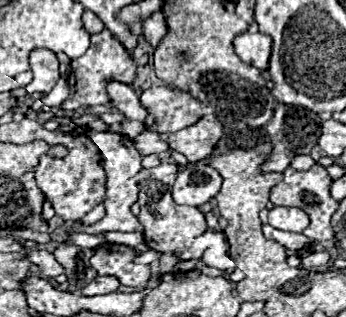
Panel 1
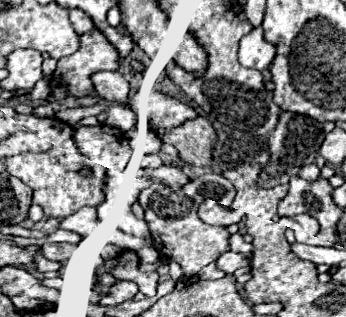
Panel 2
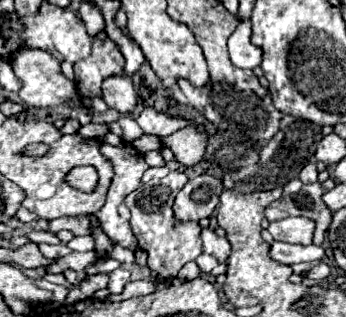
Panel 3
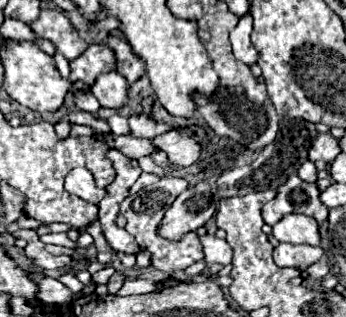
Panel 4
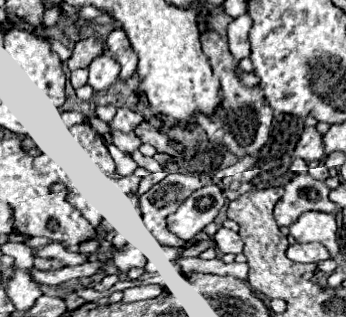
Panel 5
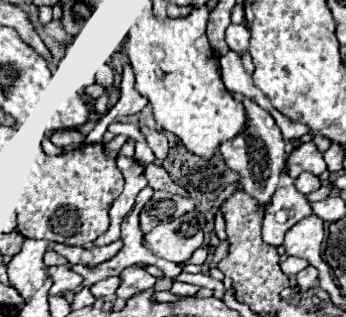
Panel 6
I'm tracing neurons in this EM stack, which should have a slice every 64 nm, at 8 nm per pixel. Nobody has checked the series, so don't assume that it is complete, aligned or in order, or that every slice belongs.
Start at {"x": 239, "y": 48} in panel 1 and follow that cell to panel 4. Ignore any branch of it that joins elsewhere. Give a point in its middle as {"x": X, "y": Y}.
{"x": 244, "y": 52}

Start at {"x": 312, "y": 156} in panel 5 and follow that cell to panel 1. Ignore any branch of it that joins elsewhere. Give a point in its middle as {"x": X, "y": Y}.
{"x": 336, "y": 136}

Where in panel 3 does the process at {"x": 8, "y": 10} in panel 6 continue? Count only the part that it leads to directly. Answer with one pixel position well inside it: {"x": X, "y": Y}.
{"x": 28, "y": 1}

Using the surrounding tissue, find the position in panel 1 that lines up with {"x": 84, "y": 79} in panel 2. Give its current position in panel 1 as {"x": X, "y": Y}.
{"x": 95, "y": 83}

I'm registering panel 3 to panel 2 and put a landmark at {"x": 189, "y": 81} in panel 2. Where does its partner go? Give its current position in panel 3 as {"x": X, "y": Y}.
{"x": 190, "y": 84}

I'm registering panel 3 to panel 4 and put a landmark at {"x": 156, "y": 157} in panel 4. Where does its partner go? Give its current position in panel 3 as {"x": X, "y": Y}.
{"x": 160, "y": 154}

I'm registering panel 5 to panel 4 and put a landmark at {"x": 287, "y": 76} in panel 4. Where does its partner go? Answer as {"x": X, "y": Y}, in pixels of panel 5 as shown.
{"x": 287, "y": 70}

